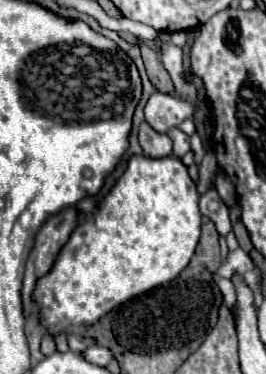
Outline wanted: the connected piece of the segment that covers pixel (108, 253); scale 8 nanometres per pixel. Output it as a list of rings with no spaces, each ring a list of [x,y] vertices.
[[[132,155],[122,177],[114,183],[110,193],[98,203],[96,213],[82,221],[70,235],[68,243],[62,247],[52,271],[38,279],[34,301],[42,307],[42,325],[56,335],[58,351],[68,351],[66,333],[76,325],[92,325],[102,315],[112,311],[112,307],[146,293],[154,287],[170,283],[180,275],[180,271],[190,263],[198,239],[202,215],[198,209],[196,183],[188,175],[188,167],[174,155],[168,157],[148,157]]]

